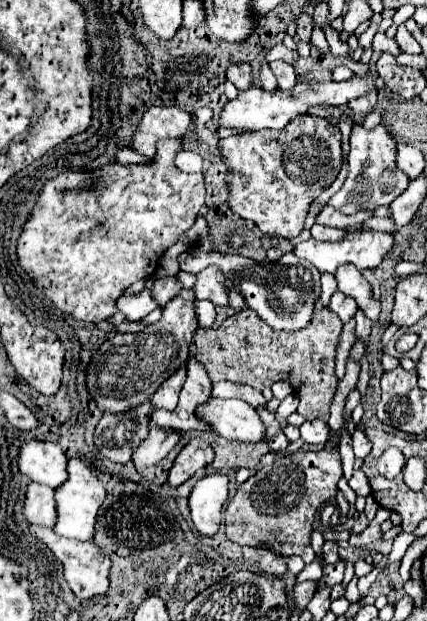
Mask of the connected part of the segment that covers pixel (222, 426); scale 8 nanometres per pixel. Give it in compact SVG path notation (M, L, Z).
M217 399L201 403L197 415L217 433L235 441L261 441L265 425L243 399Z

